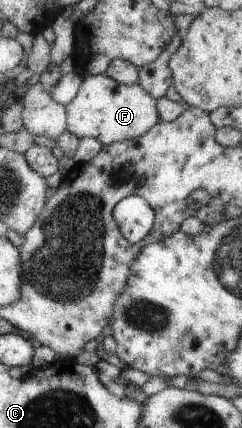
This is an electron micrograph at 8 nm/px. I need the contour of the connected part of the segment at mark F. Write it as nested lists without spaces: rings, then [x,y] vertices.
[[[104,74],[85,76],[77,94],[64,106],[66,131],[103,144],[140,137],[158,121],[157,101],[138,84],[119,84]]]

